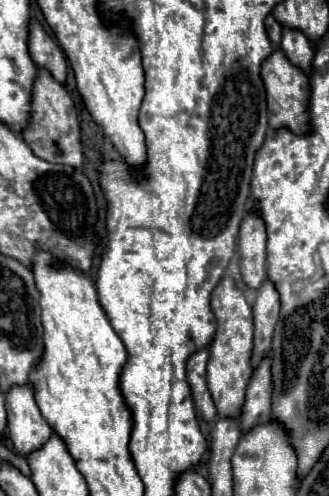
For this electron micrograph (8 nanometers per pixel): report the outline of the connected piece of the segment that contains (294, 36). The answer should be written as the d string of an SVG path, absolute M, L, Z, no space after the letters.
M283 27L283 39L281 39L281 49L289 57L289 61L297 67L301 67L305 73L309 73L309 61L313 61L313 47L309 39L297 31Z

